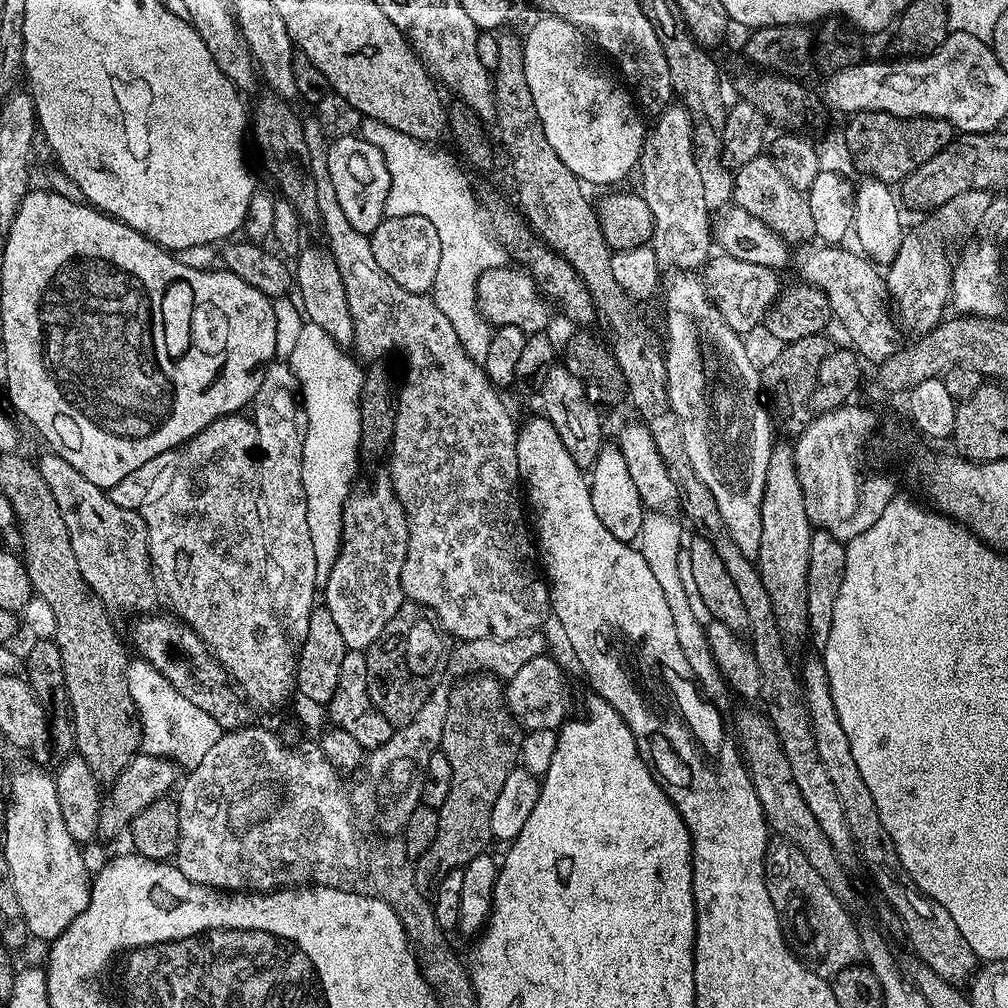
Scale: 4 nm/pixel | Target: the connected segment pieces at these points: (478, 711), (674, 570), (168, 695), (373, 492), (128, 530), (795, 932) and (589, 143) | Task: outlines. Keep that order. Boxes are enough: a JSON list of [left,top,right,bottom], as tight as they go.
[[414,674,522,889],[638,511,726,698],[127,658,224,770],[322,479,410,650],[38,450,158,614],[764,838,862,981],[523,14,646,185]]

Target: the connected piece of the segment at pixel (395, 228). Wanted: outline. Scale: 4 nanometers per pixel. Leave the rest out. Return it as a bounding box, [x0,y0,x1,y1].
[370,216,442,294]

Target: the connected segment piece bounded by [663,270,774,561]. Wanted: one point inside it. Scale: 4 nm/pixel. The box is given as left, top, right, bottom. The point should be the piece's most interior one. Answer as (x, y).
(713, 384)

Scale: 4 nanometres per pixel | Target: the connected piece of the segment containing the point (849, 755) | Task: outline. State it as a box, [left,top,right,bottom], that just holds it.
[798,655,978,985]

